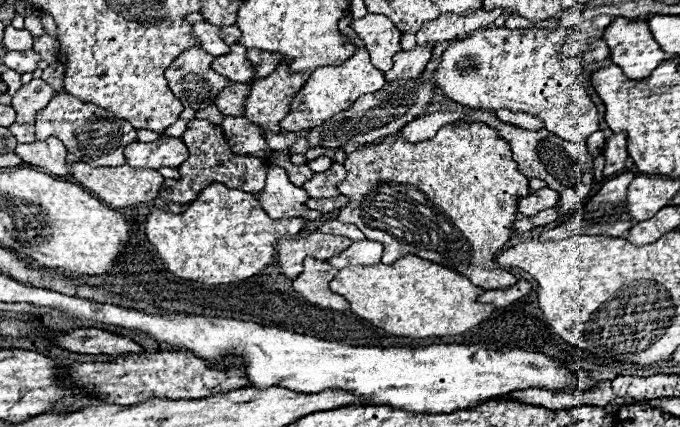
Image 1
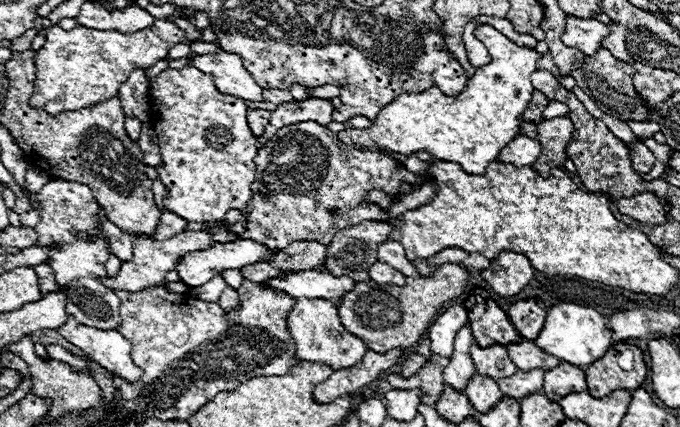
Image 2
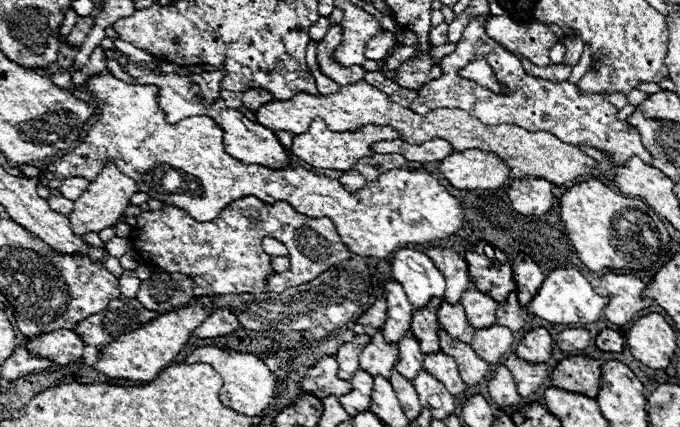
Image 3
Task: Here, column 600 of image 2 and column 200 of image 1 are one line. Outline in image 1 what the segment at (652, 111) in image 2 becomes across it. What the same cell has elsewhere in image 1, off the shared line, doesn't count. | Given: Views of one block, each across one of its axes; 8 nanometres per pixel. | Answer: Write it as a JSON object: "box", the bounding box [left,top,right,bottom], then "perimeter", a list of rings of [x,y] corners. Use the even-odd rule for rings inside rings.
{"box":[166,48,230,110],"perimeter":[[[202,48],[184,50],[182,56],[174,60],[174,64],[166,70],[168,88],[180,98],[184,108],[204,110],[214,104],[218,92],[228,88],[230,80],[222,74],[216,74],[210,64],[214,56],[202,52]]]}

